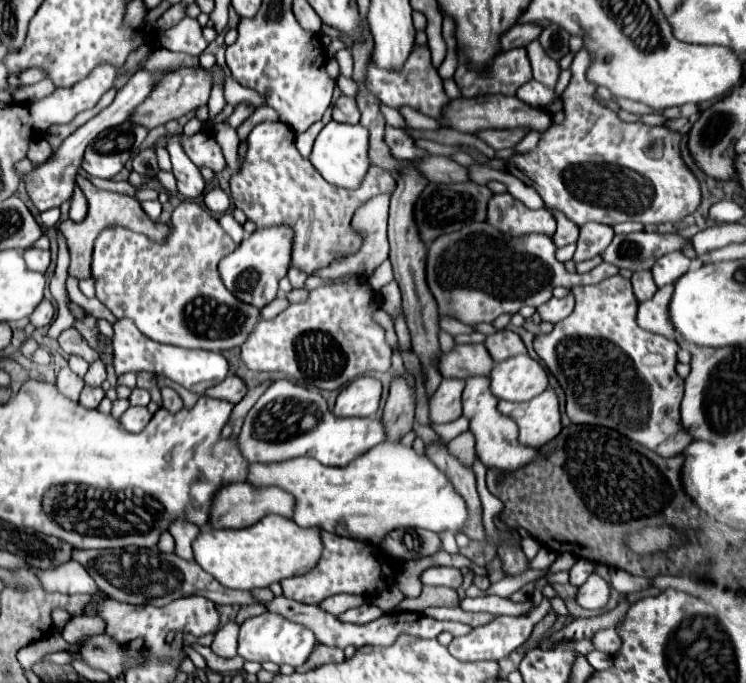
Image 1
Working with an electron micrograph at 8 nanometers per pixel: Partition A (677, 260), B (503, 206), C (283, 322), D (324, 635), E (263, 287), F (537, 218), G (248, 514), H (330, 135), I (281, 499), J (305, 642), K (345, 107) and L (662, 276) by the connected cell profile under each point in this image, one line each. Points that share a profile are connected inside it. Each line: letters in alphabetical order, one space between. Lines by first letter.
A L
B F
C
D
E
G I
H
J
K

